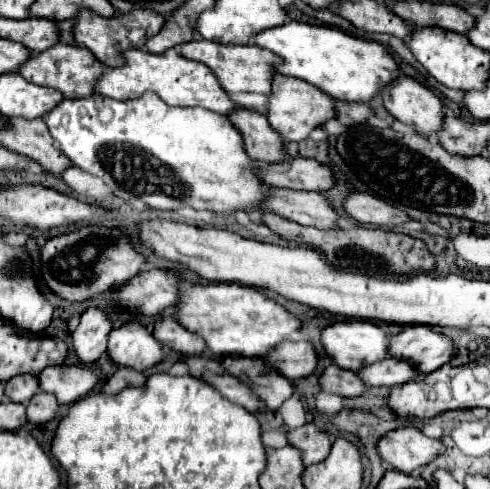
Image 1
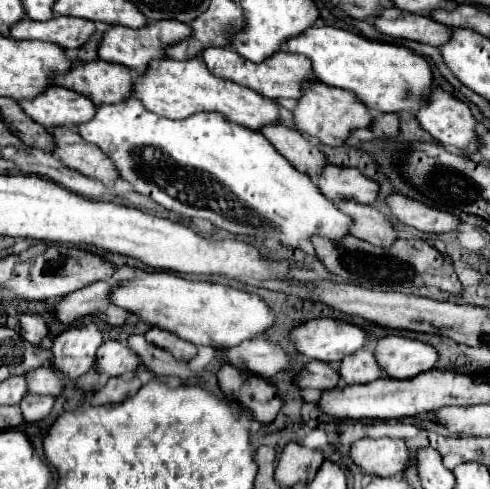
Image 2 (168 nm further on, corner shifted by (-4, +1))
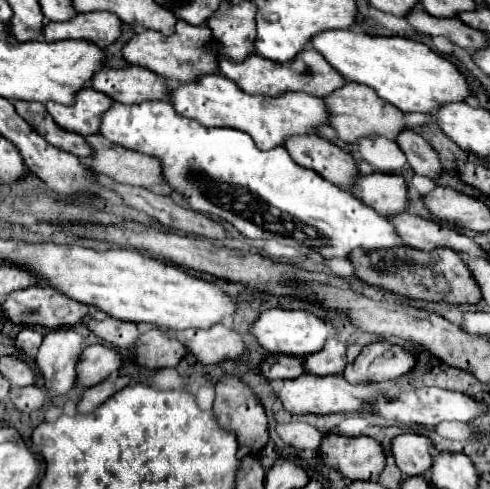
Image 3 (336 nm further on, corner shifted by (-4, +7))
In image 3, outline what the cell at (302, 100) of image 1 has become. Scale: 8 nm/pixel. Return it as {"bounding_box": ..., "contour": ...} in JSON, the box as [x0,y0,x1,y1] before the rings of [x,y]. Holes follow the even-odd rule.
{"bounding_box":[324,83,406,143],"contour":[[[346,83],[344,87],[324,97],[324,103],[330,113],[330,127],[336,131],[338,139],[346,143],[356,143],[360,137],[368,137],[368,135],[382,135],[388,139],[396,139],[396,135],[406,127],[402,121],[402,111],[378,99],[378,95],[368,85]]]}

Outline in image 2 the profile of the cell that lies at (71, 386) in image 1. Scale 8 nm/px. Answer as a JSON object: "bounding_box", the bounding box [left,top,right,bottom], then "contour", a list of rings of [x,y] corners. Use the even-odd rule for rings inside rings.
{"bounding_box":[24,367,64,397],"contour":[[[40,367],[40,369],[28,371],[24,377],[26,377],[26,383],[28,383],[28,393],[32,393],[32,395],[58,397],[64,389],[58,371],[50,369],[50,367]]]}

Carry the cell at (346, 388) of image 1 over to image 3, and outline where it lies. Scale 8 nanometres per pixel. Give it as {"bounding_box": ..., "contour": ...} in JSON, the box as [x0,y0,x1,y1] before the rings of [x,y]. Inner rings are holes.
{"bounding_box":[262,355,306,381],"contour":[[[272,355],[264,361],[262,373],[274,381],[274,379],[296,379],[306,373],[304,369],[304,357],[294,355]]]}

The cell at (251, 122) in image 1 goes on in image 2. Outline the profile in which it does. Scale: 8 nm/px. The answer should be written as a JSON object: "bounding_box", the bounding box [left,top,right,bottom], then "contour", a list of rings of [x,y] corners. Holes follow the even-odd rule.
{"bounding_box":[262,123,328,177],"contour":[[[282,123],[278,125],[266,125],[262,129],[262,135],[274,145],[274,149],[284,155],[298,171],[318,177],[322,175],[322,169],[326,167],[328,159],[326,155],[306,137],[302,137],[296,129],[290,129]]]}

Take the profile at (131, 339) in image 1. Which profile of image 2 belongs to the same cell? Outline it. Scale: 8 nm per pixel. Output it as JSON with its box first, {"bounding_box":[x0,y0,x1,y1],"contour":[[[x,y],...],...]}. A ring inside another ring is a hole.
{"bounding_box":[94,341,140,377],"contour":[[[106,341],[98,349],[94,369],[96,373],[106,377],[120,377],[120,375],[132,375],[138,363],[140,359],[132,349],[122,347],[118,341]]]}

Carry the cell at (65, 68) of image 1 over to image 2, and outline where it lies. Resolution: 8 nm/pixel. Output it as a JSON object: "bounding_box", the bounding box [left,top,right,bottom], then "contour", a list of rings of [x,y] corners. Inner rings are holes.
{"bounding_box":[54,59,132,105],"contour":[[[96,59],[90,63],[76,61],[74,67],[66,75],[60,75],[54,83],[94,99],[96,105],[104,105],[128,99],[132,81],[132,73],[124,65]]]}

